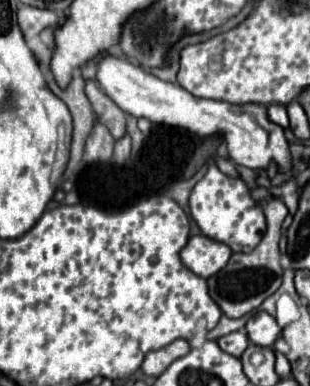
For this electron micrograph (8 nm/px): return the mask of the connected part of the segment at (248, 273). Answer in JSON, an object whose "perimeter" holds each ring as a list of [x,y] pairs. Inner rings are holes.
{"perimeter":[[[271,197],[271,201],[265,203],[265,217],[267,217],[267,233],[263,235],[263,241],[251,253],[233,253],[229,263],[217,275],[207,279],[211,299],[221,307],[221,311],[227,317],[241,317],[241,315],[257,309],[281,285],[283,269],[279,265],[277,243],[281,237],[283,219],[287,217],[287,207],[279,199]]]}

